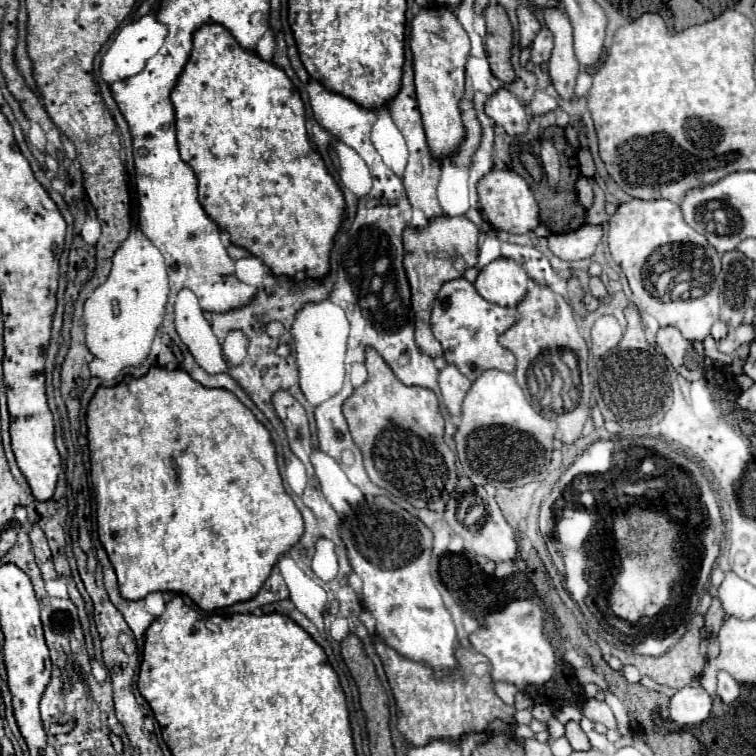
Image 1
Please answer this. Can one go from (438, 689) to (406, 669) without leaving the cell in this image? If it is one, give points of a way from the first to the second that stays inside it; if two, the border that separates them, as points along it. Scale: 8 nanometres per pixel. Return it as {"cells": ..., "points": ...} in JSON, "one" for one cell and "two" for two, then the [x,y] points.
{"cells":"one","points":[[417,682]]}

